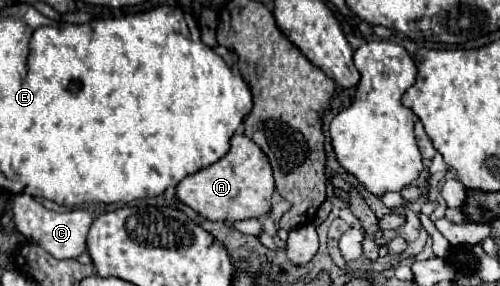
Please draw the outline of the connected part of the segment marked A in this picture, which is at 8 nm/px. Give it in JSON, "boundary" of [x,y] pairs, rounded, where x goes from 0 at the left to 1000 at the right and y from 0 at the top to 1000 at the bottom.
{"boundary":[[[468,469],[460,490],[460,531],[436,566],[372,615],[352,650],[352,692],[380,720],[388,741],[416,769],[472,776],[492,762],[520,762],[540,734],[540,692],[548,671],[544,587],[528,531],[488,469]]]}

